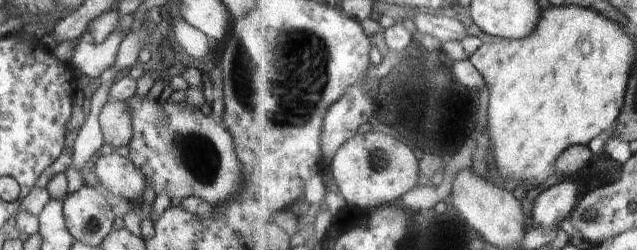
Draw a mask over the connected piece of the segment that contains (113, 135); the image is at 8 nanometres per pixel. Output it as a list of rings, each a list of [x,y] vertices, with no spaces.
[[[108,99],[103,104],[98,119],[107,151],[130,144],[132,123],[127,102],[119,103]]]

